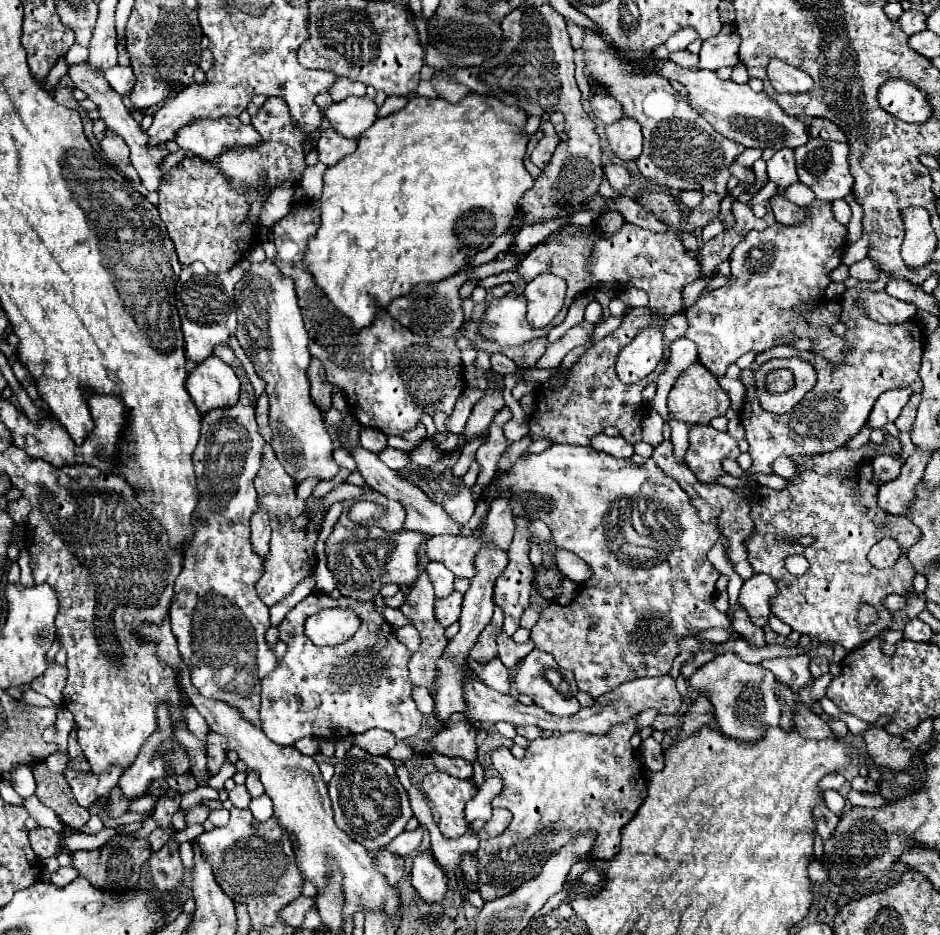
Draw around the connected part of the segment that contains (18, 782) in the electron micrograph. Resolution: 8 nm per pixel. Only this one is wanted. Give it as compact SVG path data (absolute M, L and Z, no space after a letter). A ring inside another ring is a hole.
M24 763L14 765L12 771L10 771L10 777L12 777L12 787L14 787L14 791L16 791L20 797L30 797L30 795L34 795L36 783L34 783L30 765L24 765Z

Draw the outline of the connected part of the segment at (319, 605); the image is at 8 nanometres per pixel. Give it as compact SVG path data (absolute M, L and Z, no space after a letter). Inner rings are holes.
M312 593L304 601L300 601L280 623L278 627L280 641L286 643L286 655L282 661L278 661L278 667L262 679L262 707L260 707L260 719L262 719L262 731L278 745L294 745L302 737L348 737L358 735L368 729L384 729L390 731L396 739L404 741L414 737L420 731L422 725L422 713L418 711L414 699L412 699L412 681L408 677L408 659L412 653L396 639L394 629L388 625L388 621L374 609L374 603L358 603L354 599L330 599L322 593ZM320 609L352 609L360 619L360 629L352 639L348 639L342 645L336 645L334 649L322 649L316 647L306 635L304 635L304 623L310 615L318 613Z

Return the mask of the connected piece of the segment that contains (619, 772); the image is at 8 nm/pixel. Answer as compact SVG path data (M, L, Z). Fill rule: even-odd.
M636 719L614 725L608 735L564 733L558 739L538 737L522 759L516 759L508 747L490 751L492 767L502 777L502 791L494 797L492 807L506 807L514 817L502 835L480 841L478 885L484 901L504 897L526 879L538 875L542 863L584 829L598 831L588 861L612 859L618 853L622 827L636 815L648 795L642 769L630 745L634 731Z

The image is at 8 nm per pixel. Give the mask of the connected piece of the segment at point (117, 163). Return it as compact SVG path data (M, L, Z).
M106 131L106 137L104 141L100 143L103 153L106 155L111 165L115 167L121 174L123 174L131 183L138 185L141 183L134 165L130 163L130 149L126 147L126 141L112 133L112 131Z

